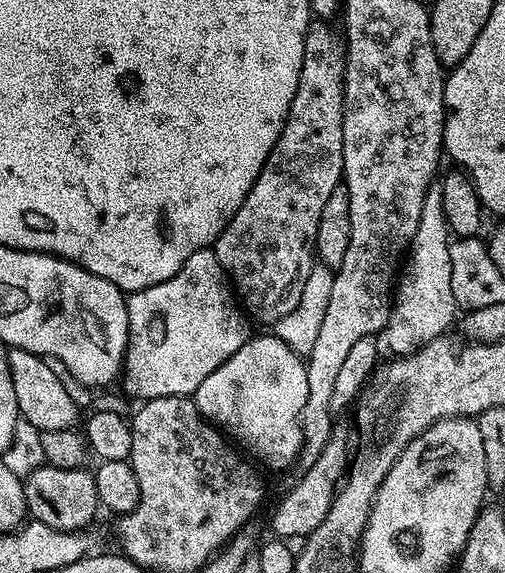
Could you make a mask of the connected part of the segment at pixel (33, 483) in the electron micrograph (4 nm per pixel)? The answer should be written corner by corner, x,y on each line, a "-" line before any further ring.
40,467
30,476
25,477
22,489
26,499
27,513
33,519
44,522
44,526
52,526
61,532
85,529
90,526
86,524
92,523
94,515
100,512
94,474
85,467
72,470

